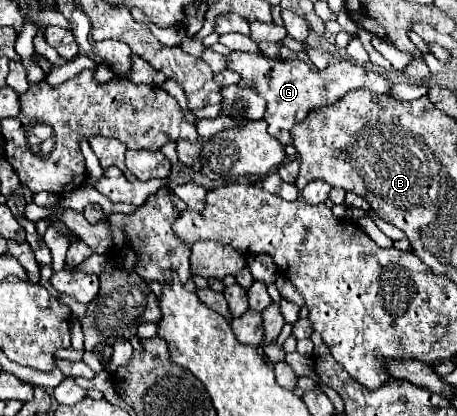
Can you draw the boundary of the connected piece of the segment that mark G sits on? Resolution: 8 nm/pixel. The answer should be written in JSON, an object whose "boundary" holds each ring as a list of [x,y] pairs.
{"boundary":[[[230,53],[226,55],[226,67],[240,75],[240,85],[250,87],[254,93],[266,99],[264,121],[268,123],[268,133],[282,145],[292,143],[292,135],[288,135],[292,125],[300,123],[300,119],[314,111],[314,107],[336,103],[342,99],[342,95],[346,95],[346,91],[354,91],[358,87],[366,87],[374,91],[374,95],[384,95],[390,89],[390,83],[382,75],[350,61],[336,61],[324,71],[312,73],[302,61],[272,61],[264,59],[258,53]]]}

